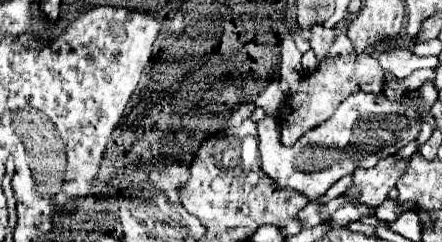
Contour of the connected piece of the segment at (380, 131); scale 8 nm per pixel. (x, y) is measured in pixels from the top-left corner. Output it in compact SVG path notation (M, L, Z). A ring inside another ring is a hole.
M355 92L339 104L329 120L321 122L317 128L311 128L293 146L265 146L261 152L263 170L279 184L279 188L291 188L309 200L317 200L339 178L353 174L357 166L371 168L377 164L377 160L403 148L411 140L411 126L417 118L419 112L413 100L405 108L401 102L389 102L383 94ZM308 137L312 137L313 142L308 143Z

